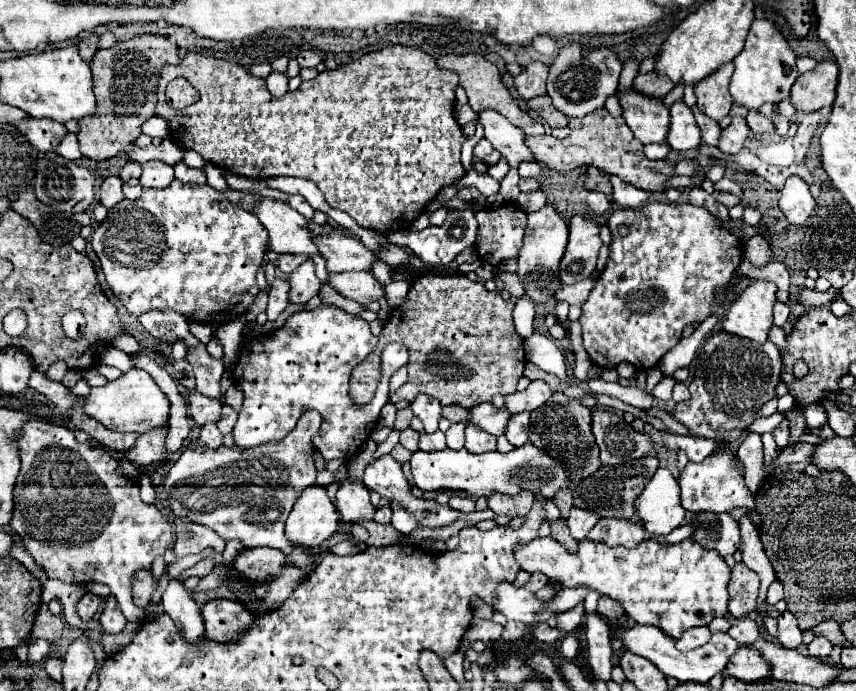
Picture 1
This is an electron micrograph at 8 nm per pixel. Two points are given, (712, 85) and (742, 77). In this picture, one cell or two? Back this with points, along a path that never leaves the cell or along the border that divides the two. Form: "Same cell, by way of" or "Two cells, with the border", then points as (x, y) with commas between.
Two cells, with the border (733, 61), (734, 72), (731, 76), (729, 92), (731, 93), (731, 96), (734, 98), (734, 105)

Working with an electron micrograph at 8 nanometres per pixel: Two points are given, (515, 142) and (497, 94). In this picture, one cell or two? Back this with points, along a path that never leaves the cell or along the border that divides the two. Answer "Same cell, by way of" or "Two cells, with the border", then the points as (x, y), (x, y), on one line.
Two cells, with the border (478, 113), (483, 113), (483, 110), (488, 109), (496, 110), (499, 114), (506, 116), (509, 122), (523, 130), (526, 135)

